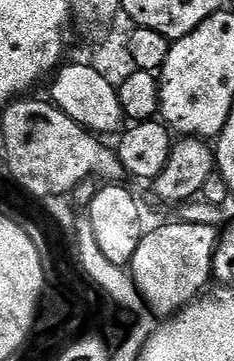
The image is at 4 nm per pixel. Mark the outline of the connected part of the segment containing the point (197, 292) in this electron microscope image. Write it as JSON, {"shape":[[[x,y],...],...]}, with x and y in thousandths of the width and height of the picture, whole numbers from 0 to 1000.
{"shape":[[[769,607],[744,620],[701,620],[688,632],[637,629],[598,662],[590,693],[573,693],[556,734],[564,767],[620,845],[637,856],[671,853],[650,856],[671,867],[748,870],[842,828],[910,773],[906,717],[919,709],[927,668],[927,634]]]}

